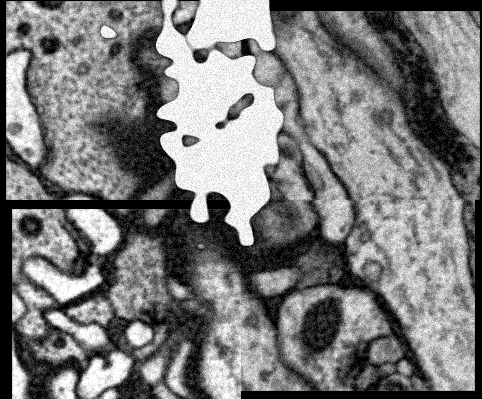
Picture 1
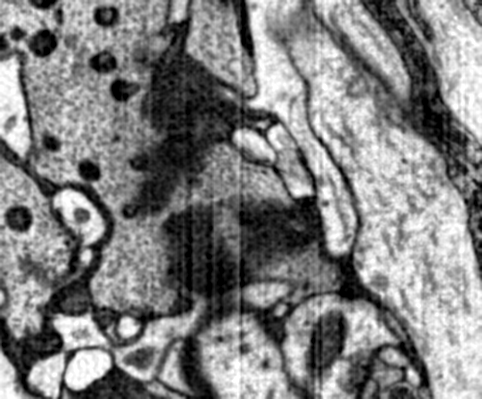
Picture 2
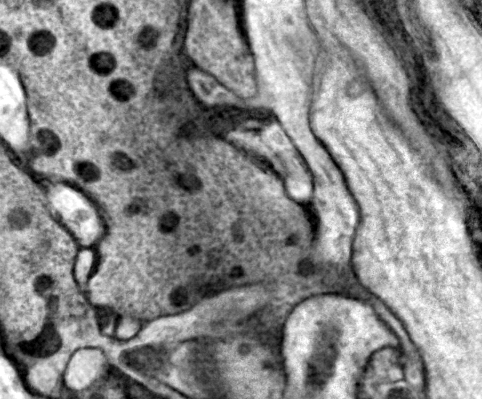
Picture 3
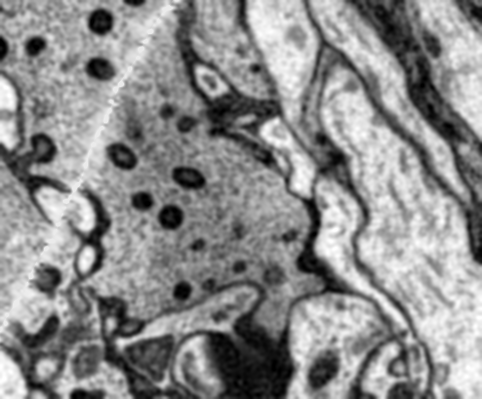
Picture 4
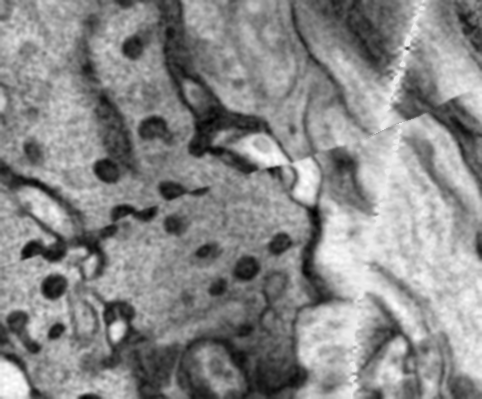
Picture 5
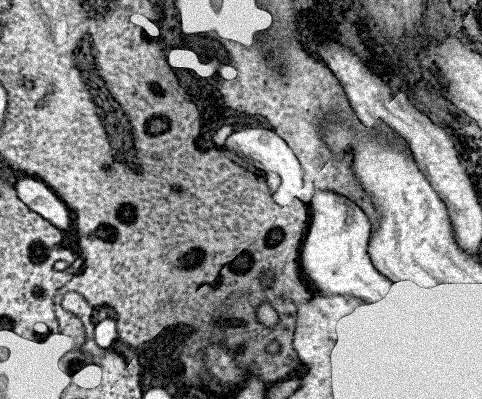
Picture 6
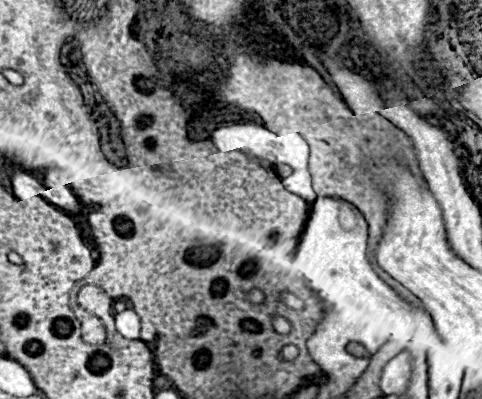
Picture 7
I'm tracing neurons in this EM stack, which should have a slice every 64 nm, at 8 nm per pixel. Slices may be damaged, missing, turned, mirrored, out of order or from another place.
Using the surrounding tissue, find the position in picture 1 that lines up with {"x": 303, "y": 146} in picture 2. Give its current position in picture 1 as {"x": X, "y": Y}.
{"x": 301, "y": 156}

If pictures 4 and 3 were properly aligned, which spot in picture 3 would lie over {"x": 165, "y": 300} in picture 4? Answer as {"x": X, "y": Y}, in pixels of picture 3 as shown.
{"x": 162, "y": 305}

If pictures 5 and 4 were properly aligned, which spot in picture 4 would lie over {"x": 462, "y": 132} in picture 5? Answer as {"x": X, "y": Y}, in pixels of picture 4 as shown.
{"x": 455, "y": 136}

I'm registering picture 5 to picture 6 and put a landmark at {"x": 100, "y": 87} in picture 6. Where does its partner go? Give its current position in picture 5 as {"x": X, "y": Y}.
{"x": 95, "y": 90}

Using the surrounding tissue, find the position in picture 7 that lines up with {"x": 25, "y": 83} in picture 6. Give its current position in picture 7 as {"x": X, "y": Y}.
{"x": 16, "y": 78}

